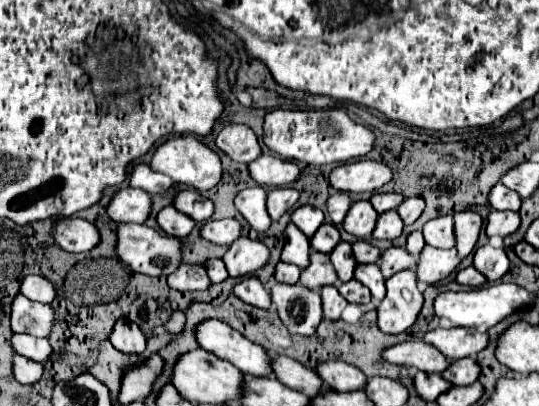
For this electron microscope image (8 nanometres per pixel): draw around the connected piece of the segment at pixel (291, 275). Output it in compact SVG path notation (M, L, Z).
M277 262L275 266L275 280L277 282L285 282L285 284L295 284L299 280L299 274L301 274L301 268L293 266L293 264L285 264L285 262Z

